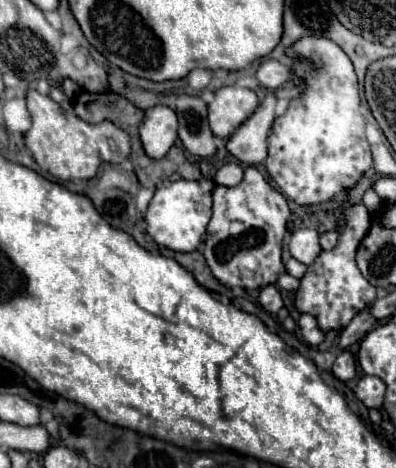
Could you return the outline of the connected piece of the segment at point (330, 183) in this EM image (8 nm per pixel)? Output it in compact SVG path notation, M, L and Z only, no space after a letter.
M305 36L287 50L287 56L293 60L295 74L307 82L307 90L275 120L265 168L289 200L301 206L325 204L353 188L373 164L359 110L357 74L349 56L329 38Z

